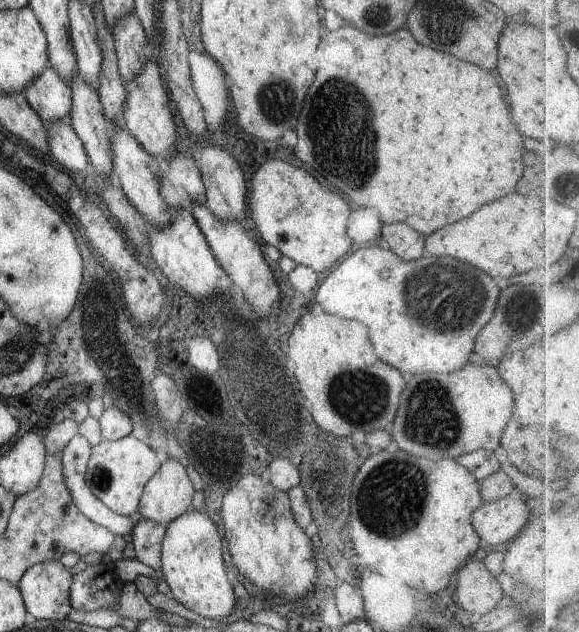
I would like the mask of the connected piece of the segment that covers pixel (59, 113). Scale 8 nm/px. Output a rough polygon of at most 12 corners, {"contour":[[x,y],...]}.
{"contour":[[54,69],[24,88],[28,105],[47,126],[68,120],[69,84]]}

